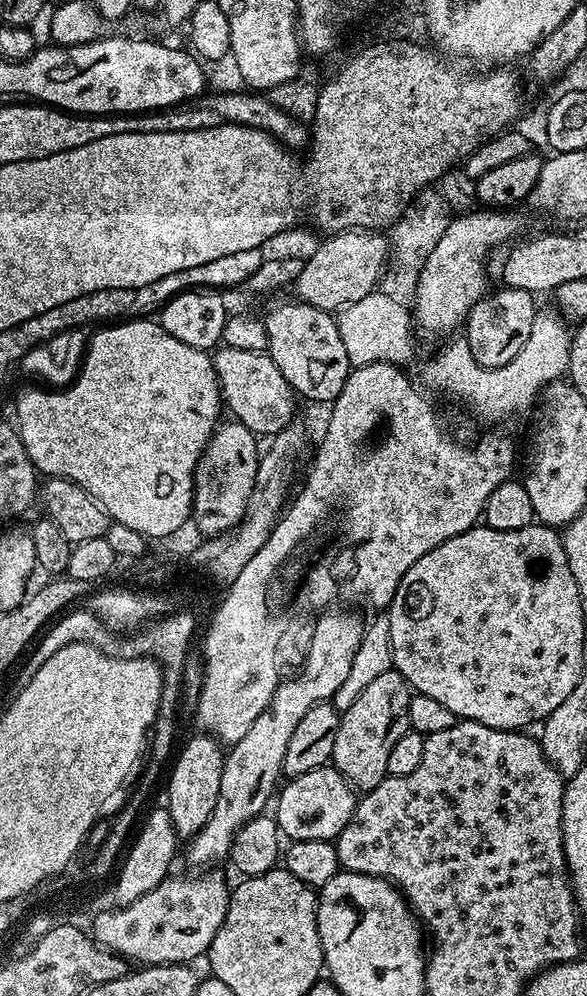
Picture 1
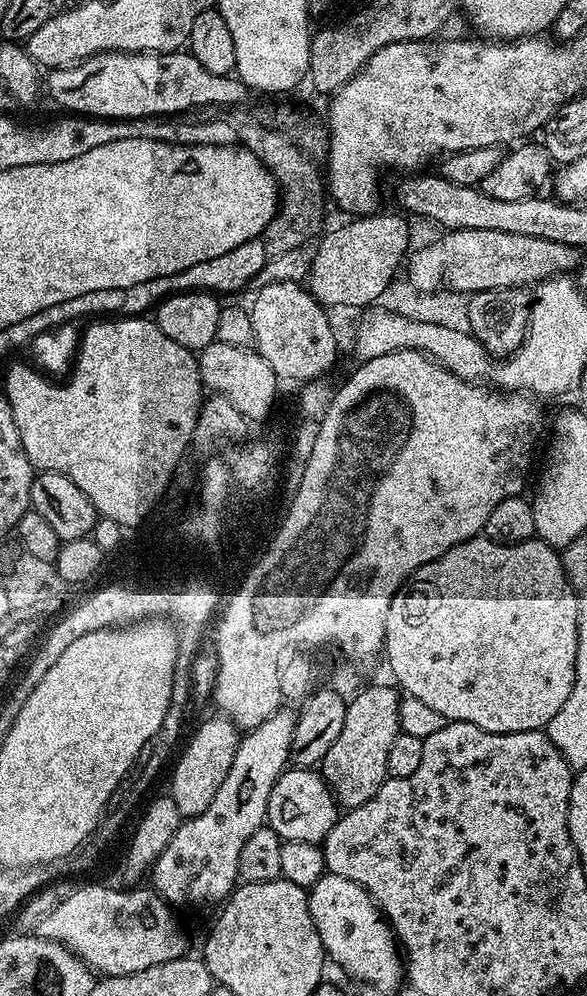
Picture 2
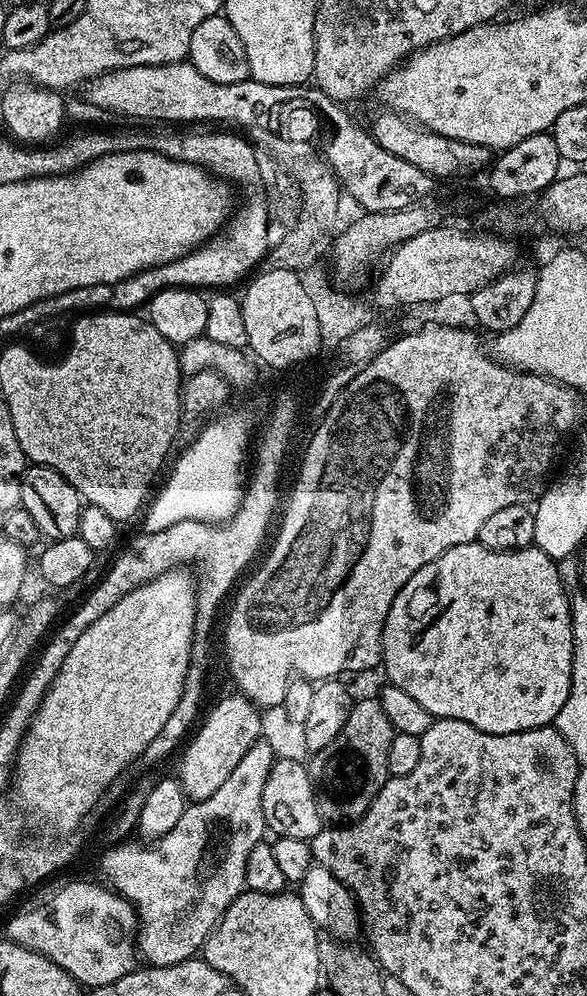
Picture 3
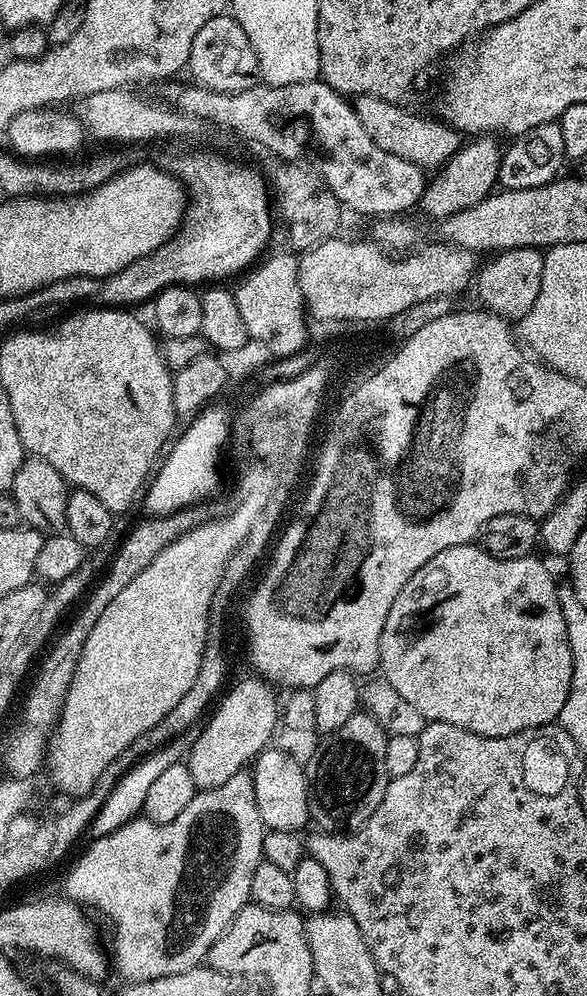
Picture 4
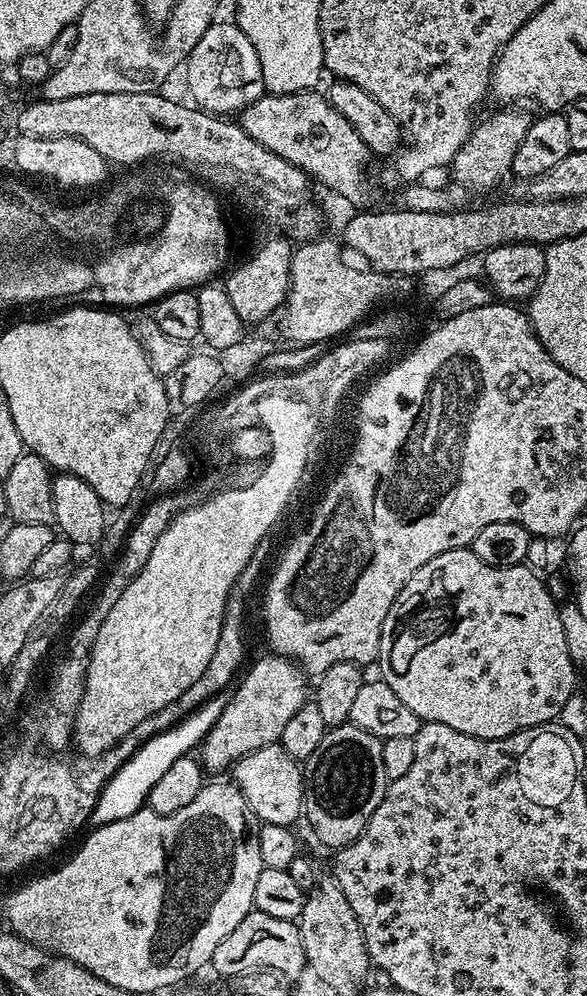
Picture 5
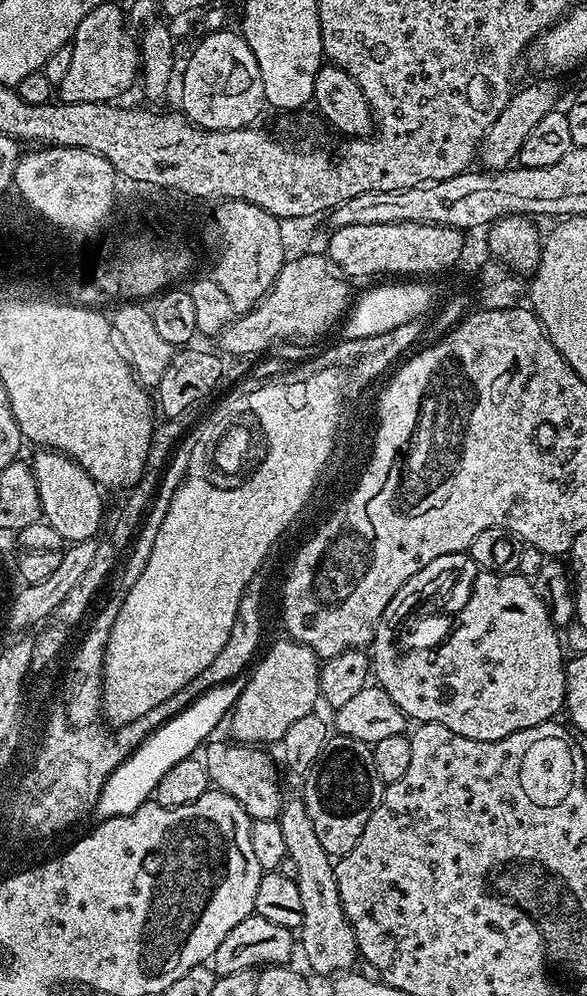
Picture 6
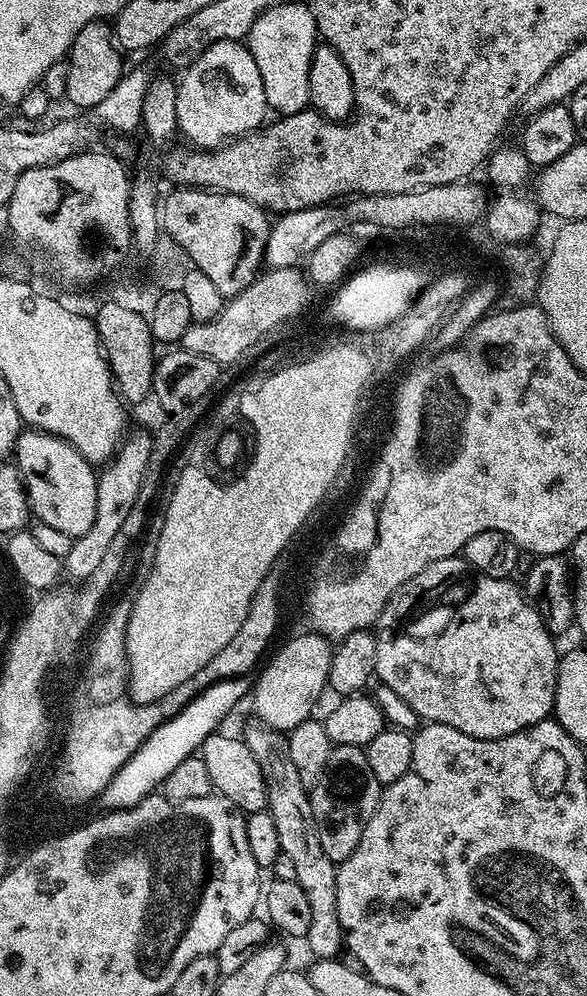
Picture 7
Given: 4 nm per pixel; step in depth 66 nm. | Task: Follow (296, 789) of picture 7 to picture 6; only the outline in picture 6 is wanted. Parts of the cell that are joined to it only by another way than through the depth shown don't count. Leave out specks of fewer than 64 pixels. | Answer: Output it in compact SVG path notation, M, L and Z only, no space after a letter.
M285 799L284 809L280 811L278 819L288 847L288 859L292 861L298 894L302 894L302 922L298 929L299 947L300 944L304 947L304 956L318 975L331 977L333 974L347 972L357 963L358 953L354 930L346 918L346 910L338 894L333 857L328 856L326 850L322 850L322 842L318 842L314 834L314 826L310 822L310 814L303 799Z

